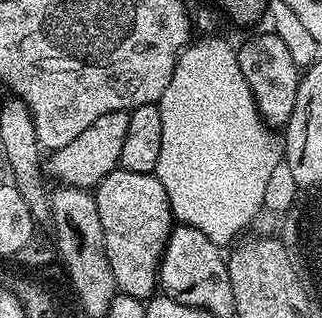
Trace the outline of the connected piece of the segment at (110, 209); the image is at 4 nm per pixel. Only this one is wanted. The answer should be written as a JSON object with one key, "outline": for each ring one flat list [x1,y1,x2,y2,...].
{"outline":[[119,167,99,183,96,196,114,282,130,297,149,298,158,284,158,264,162,261,170,230,176,224,164,183,160,183,154,173,137,173]]}

